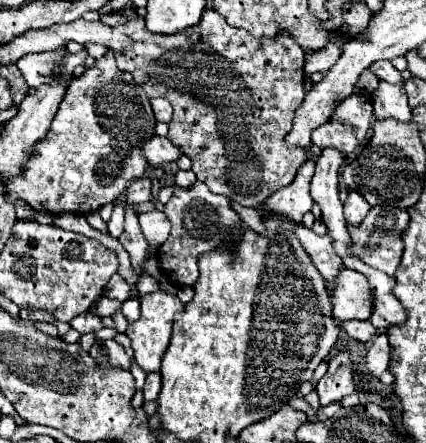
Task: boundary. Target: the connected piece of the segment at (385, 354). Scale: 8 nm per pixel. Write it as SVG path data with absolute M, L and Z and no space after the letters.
M378 334L366 354L366 366L374 376L380 376L390 366L390 344L386 334Z

